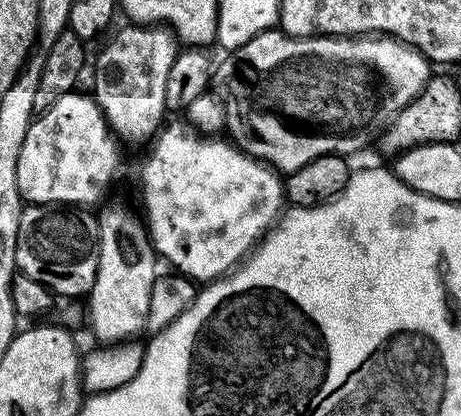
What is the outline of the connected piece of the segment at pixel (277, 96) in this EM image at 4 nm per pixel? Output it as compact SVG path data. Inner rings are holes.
M273 29L258 33L253 39L246 41L246 45L227 52L223 57L225 59L221 63L217 62L214 67L214 91L225 107L223 130L226 132L227 138L235 143L240 150L262 163L267 163L269 167L280 173L291 173L302 169L302 165L314 161L314 157L322 157L323 155L352 157L355 151L362 150L371 139L372 142L379 140L380 136L384 134L384 128L396 120L398 113L402 113L402 109L406 109L406 105L410 105L410 101L414 101L420 96L422 89L434 75L427 55L423 55L401 39L393 39L390 35L379 33L355 37L351 35L311 35L303 39L288 35L282 30Z

